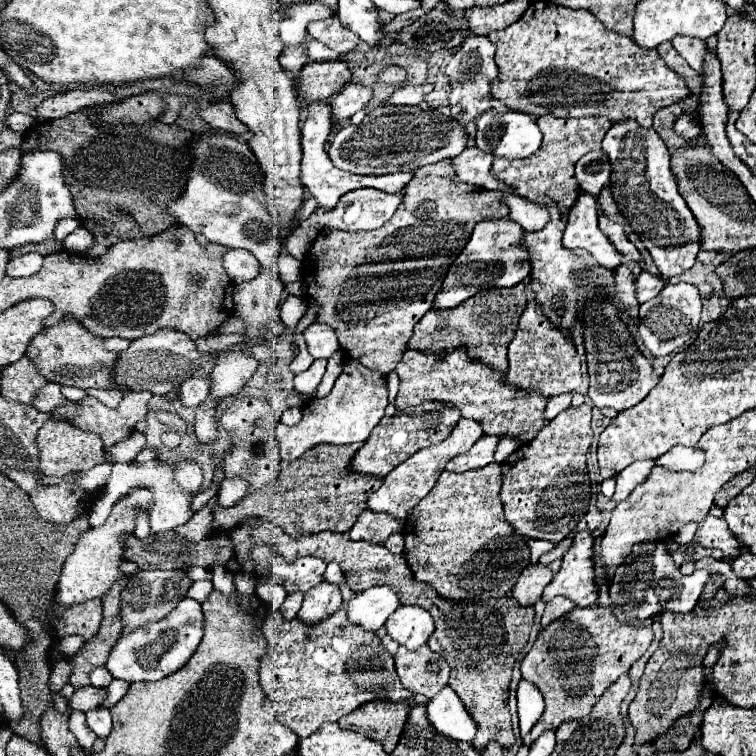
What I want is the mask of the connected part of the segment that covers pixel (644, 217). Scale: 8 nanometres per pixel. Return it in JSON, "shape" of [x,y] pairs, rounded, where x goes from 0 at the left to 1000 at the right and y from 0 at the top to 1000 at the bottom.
{"shape":[[[820,159],[820,164],[812,164],[802,175],[796,198],[810,214],[807,249],[812,265],[862,336],[876,368],[884,370],[913,357],[926,331],[926,302],[897,254],[894,238],[886,228],[886,201],[878,185],[868,175],[847,169],[839,159]]]}

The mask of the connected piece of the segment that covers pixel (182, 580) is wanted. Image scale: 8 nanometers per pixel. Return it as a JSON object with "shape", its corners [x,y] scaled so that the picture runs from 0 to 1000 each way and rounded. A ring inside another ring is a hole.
{"shape":[[[201,754],[201,757],[180,757],[167,778],[161,780],[161,817],[164,817],[164,836],[185,831],[193,823],[206,823],[225,812],[235,796],[246,788],[254,767],[249,765],[246,754]]]}

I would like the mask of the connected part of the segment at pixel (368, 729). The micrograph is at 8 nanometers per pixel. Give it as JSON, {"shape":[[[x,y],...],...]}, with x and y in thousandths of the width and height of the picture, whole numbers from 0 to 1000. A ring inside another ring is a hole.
{"shape":[[[487,929],[479,931],[466,944],[458,944],[447,952],[450,963],[471,966],[508,987],[508,992],[516,997],[532,971],[532,963],[540,950],[542,929]]]}

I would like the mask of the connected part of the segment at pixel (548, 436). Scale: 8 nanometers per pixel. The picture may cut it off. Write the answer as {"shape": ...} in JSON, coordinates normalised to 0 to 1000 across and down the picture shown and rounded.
{"shape":[[[770,534],[741,545],[704,585],[688,590],[664,611],[664,651],[669,688],[696,712],[738,720],[772,685],[780,664],[775,598],[783,587],[783,540]]]}

